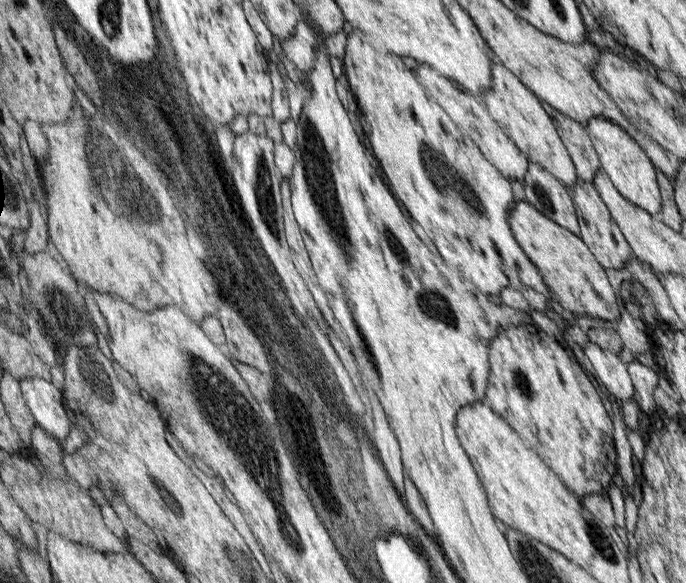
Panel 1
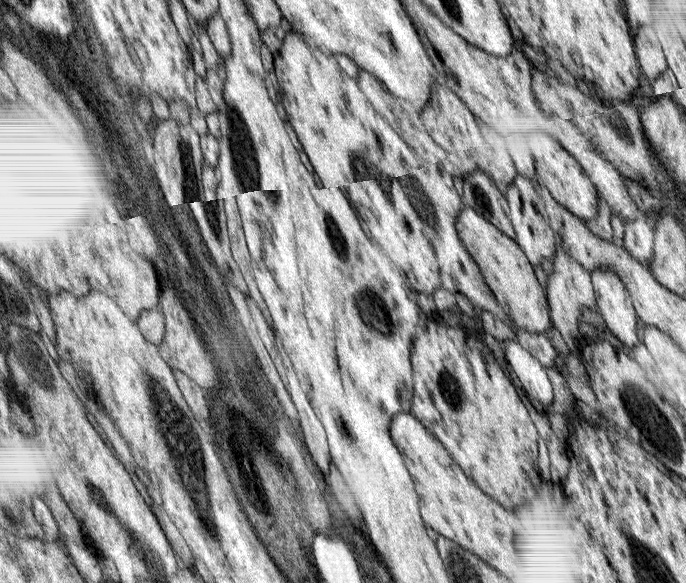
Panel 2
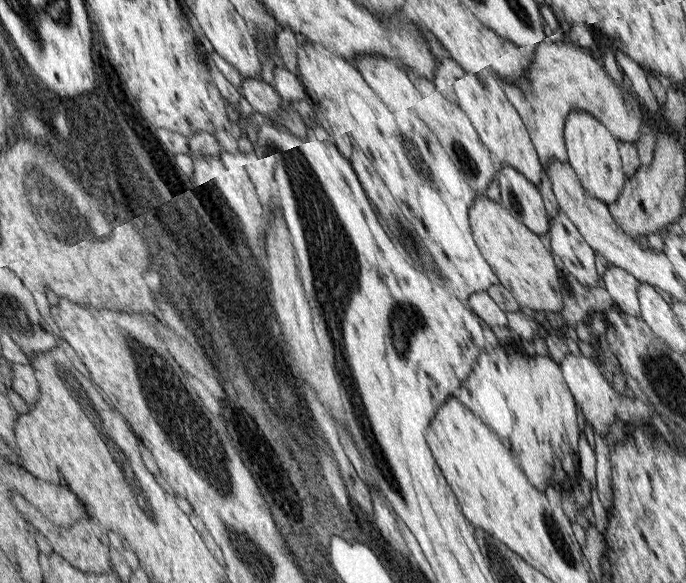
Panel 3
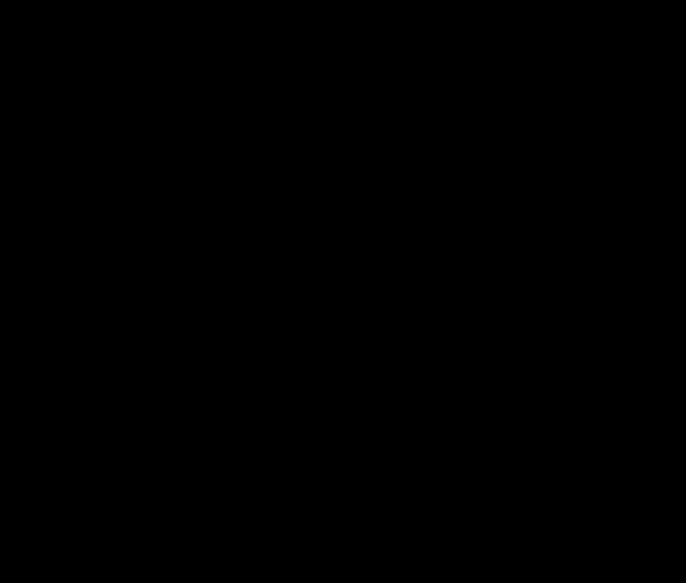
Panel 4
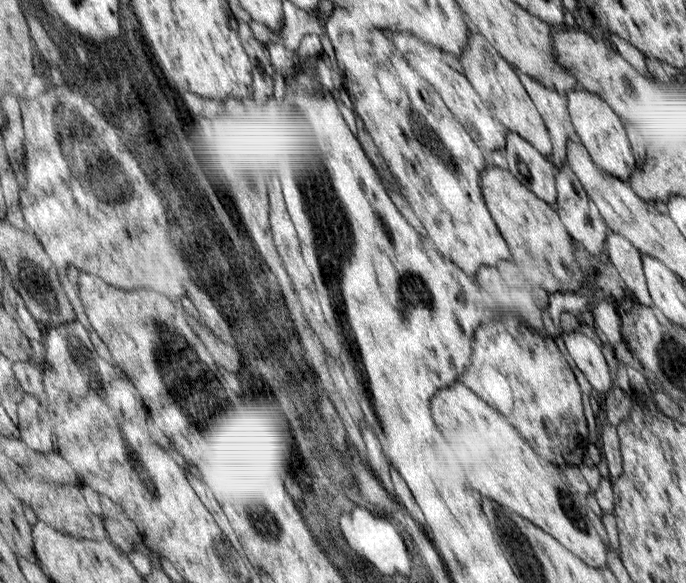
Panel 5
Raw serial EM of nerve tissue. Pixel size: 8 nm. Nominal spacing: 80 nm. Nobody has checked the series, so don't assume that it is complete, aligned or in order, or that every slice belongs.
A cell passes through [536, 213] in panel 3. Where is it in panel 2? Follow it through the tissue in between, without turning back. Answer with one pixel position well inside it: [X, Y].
[480, 194]

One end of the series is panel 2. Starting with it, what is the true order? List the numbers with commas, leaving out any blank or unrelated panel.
2, 1, 5, 3

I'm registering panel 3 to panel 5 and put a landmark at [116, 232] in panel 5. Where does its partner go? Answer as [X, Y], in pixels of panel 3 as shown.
[94, 262]

